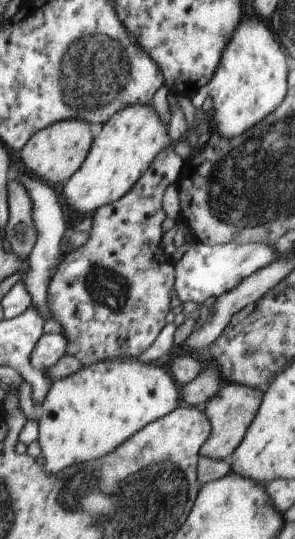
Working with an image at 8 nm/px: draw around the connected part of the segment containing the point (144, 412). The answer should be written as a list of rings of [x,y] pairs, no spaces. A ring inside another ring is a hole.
[[[137,357],[99,360],[55,380],[40,405],[37,420],[45,471],[58,474],[68,467],[110,454],[142,427],[183,403],[177,383],[167,369],[141,362]]]

